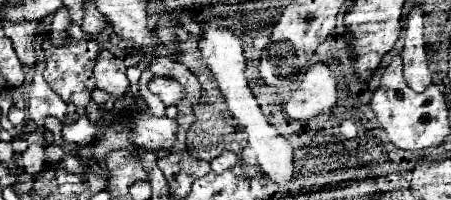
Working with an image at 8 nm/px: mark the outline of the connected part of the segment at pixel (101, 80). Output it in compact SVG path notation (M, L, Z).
M101 50L97 54L97 62L95 62L95 68L93 68L93 74L95 74L95 82L97 82L97 88L105 90L111 94L111 100L105 104L107 110L111 110L117 102L117 98L121 98L127 88L129 88L129 80L127 80L127 74L125 74L125 64L123 60L115 58L109 50Z

